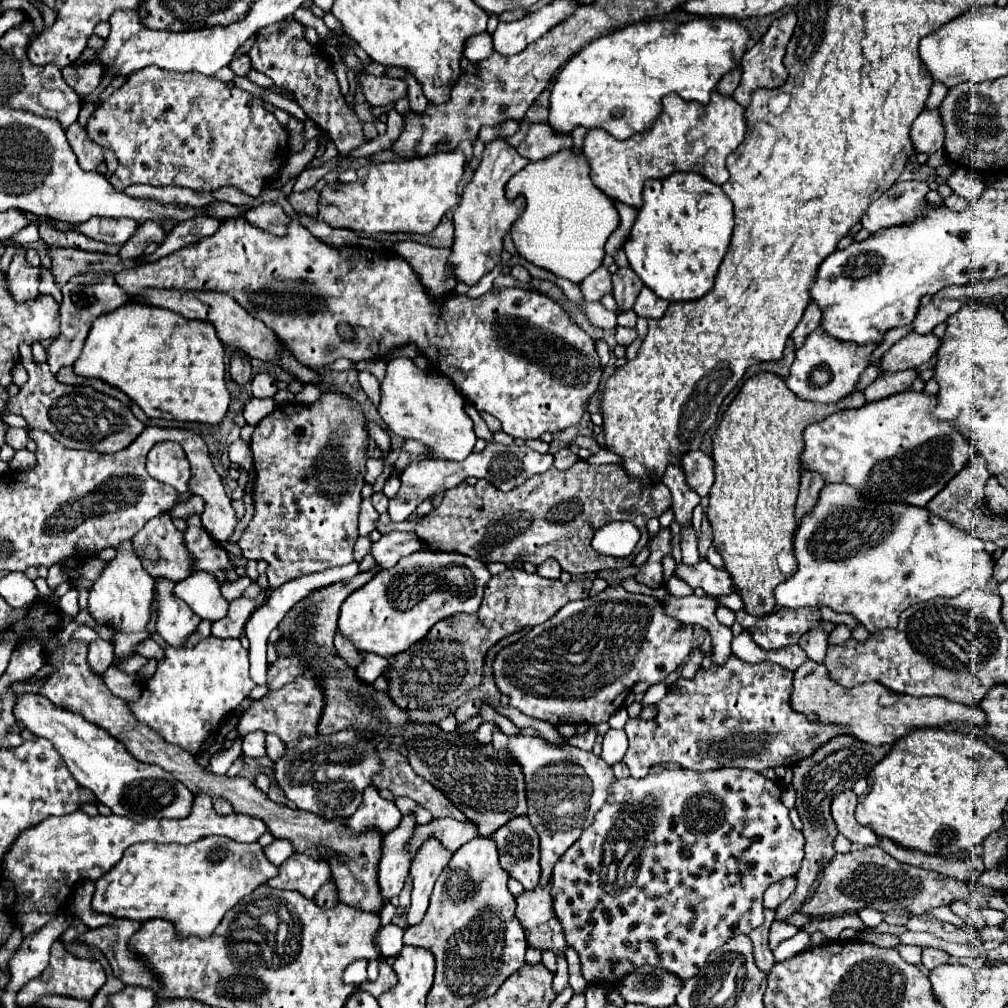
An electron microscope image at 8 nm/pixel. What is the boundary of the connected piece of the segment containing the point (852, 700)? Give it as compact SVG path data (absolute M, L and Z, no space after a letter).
M807 659L795 671L793 687L795 691L791 699L797 711L803 711L807 717L817 715L823 723L849 725L849 735L871 745L891 745L913 727L941 727L947 723L977 725L979 729L987 727L987 717L981 707L951 703L943 697L911 697L903 693L893 693L883 685L857 685L853 689L845 689L831 680L823 663L815 663L811 659Z

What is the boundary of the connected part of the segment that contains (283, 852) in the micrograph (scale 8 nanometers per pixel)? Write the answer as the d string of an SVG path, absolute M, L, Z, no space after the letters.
M277 839L277 841L273 841L273 845L265 847L263 851L265 851L267 859L273 861L275 865L281 865L289 855L293 855L293 847L287 839Z

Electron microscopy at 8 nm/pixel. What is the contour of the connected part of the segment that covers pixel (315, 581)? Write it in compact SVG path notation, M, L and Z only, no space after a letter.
M353 561L349 565L341 565L341 567L331 567L331 569L325 569L321 573L313 573L313 575L303 575L303 577L297 577L293 581L287 581L285 585L273 589L267 597L267 601L253 611L251 619L247 621L245 625L245 635L249 637L249 655L251 655L251 679L257 683L257 685L265 685L265 679L267 679L267 637L269 633L277 627L277 623L285 617L285 613L305 597L305 593L311 593L313 589L319 589L319 587L325 587L325 585L331 585L335 581L341 581L341 579L351 579L353 575L359 573L359 563Z

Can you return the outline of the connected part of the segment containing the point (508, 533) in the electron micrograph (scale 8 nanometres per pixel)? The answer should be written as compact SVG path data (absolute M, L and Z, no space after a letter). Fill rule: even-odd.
M579 459L573 467L565 471L551 467L545 473L533 475L529 477L529 481L523 481L517 489L511 489L507 493L483 479L479 479L475 485L469 485L467 481L463 481L461 485L447 489L441 505L417 521L415 535L421 541L425 541L431 551L455 551L455 553L463 553L473 559L479 559L483 563L501 561L507 565L515 561L531 561L539 565L545 559L553 557L561 563L563 571L571 575L581 575L581 573L585 575L585 573L597 573L603 569L629 567L633 561L633 555L637 555L647 545L647 527L645 527L647 519L651 519L653 515L659 517L669 507L671 507L671 493L661 481L643 485L641 481L625 475L625 471L619 465L611 465L611 463L593 465L593 463L587 463L585 459ZM609 521L631 521L641 531L641 539L635 547L635 553L631 553L629 557L605 557L605 555L589 551L589 541L593 539L593 533Z

